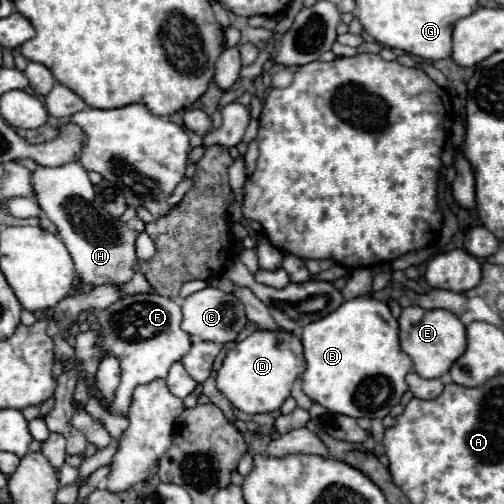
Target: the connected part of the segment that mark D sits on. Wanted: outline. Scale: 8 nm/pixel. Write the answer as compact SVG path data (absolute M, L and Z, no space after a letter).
M255 331L239 341L217 371L219 391L243 413L271 413L283 405L293 381L305 371L301 339L289 331Z

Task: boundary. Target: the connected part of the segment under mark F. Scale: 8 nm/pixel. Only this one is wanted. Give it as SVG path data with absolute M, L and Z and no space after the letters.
M157 293L121 297L117 303L109 305L107 309L97 311L97 325L101 327L101 333L89 329L89 331L81 331L75 337L75 357L73 357L71 363L75 367L77 377L81 377L85 381L89 393L95 395L95 397L101 397L101 393L95 387L95 375L97 375L99 363L103 361L105 355L113 355L115 359L119 359L119 363L121 363L121 383L119 383L119 387L115 391L113 401L107 405L107 411L113 413L113 415L127 415L129 407L131 407L131 401L133 401L135 387L151 383L157 377L165 377L169 373L169 367L175 361L179 361L191 347L191 337L185 335L185 331L181 331L181 327L179 327L181 325L181 307L173 299L157 295Z

